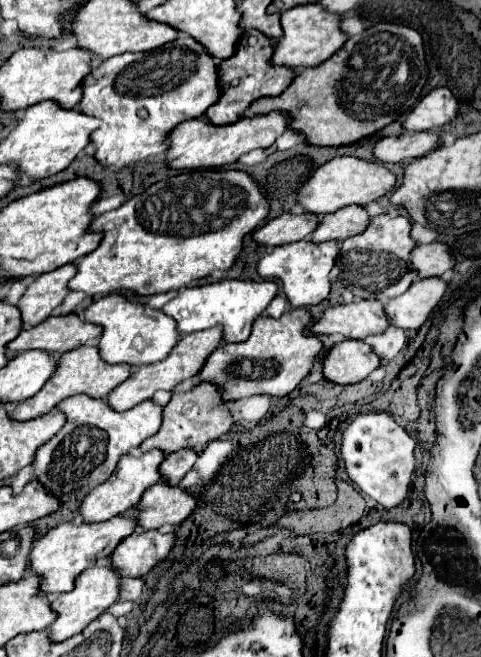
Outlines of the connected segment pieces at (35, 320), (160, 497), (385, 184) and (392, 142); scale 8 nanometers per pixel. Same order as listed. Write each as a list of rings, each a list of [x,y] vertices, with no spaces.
[[[68,264],[64,268],[38,276],[26,288],[16,304],[22,316],[22,328],[38,326],[50,316],[56,306],[60,306],[60,302],[68,294],[68,280],[72,278],[72,272],[76,272],[76,266]]]
[[[158,482],[142,494],[138,502],[136,522],[142,530],[154,530],[168,524],[176,526],[192,514],[194,502],[196,498],[190,492]]]
[[[342,156],[342,158],[334,158],[334,160],[326,162],[326,164],[322,164],[304,182],[304,186],[298,190],[296,202],[302,206],[304,212],[324,216],[324,214],[336,212],[336,210],[340,210],[344,206],[350,206],[350,204],[366,206],[368,202],[374,202],[380,196],[384,196],[386,192],[390,192],[394,188],[394,184],[396,184],[396,178],[382,164],[358,160],[354,156]]]
[[[414,132],[414,134],[400,134],[392,138],[380,138],[372,146],[372,154],[376,160],[384,164],[396,164],[396,162],[408,162],[416,156],[424,156],[424,152],[430,152],[436,148],[438,136],[430,132]]]

